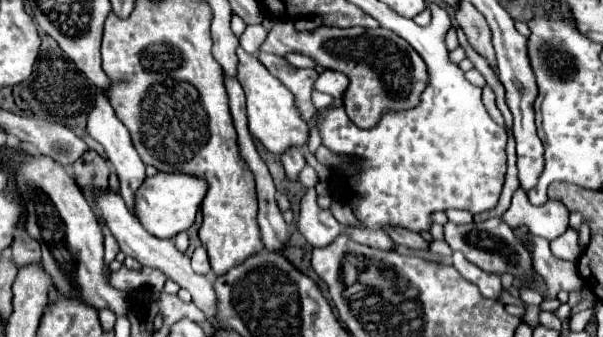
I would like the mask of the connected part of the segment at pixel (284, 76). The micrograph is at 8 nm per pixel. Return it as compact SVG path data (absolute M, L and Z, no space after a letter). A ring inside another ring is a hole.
M259 53L257 59L267 67L271 75L275 75L295 95L295 105L297 105L299 115L303 115L303 121L311 121L311 117L315 115L315 107L311 103L311 91L317 79L317 71L295 69L283 57L271 55L271 53Z

